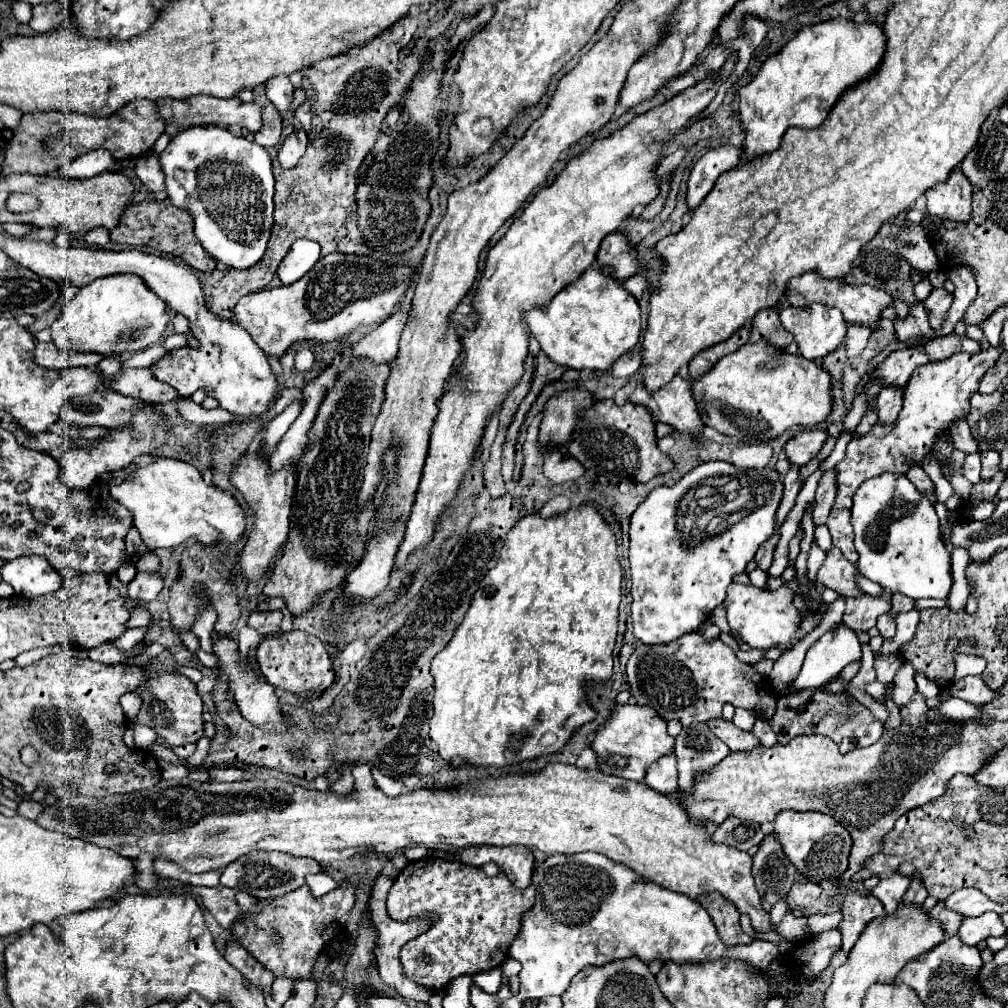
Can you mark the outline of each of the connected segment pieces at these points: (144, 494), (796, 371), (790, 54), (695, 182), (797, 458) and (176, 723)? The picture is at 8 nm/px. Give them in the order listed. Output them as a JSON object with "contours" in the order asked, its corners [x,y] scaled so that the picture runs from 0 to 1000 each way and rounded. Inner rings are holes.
{"contours":[[[[154,452],[154,456],[146,462],[136,462],[128,476],[122,476],[120,480],[108,480],[108,492],[132,510],[132,522],[138,526],[146,546],[172,544],[188,534],[195,534],[199,540],[213,540],[215,536],[235,538],[243,528],[243,506],[233,498],[233,494],[227,488],[203,480],[199,468],[191,460],[176,454]]],[[[755,337],[753,341],[739,341],[731,349],[717,353],[705,365],[703,371],[695,373],[693,377],[688,377],[686,383],[689,389],[689,397],[693,401],[693,409],[697,409],[697,419],[703,425],[709,425],[741,440],[765,438],[787,423],[809,425],[811,421],[818,419],[826,407],[824,373],[813,361],[797,357],[797,353],[793,351],[781,351],[781,349],[771,351],[759,337]]],[[[828,18],[793,30],[773,54],[759,60],[747,81],[733,89],[735,125],[739,129],[737,159],[743,161],[767,151],[785,125],[813,125],[840,85],[850,83],[870,69],[876,52],[878,34],[870,24],[848,24],[838,18]]],[[[713,145],[709,149],[703,149],[693,157],[693,161],[688,165],[686,175],[684,175],[684,188],[682,188],[682,204],[688,210],[695,198],[705,190],[709,185],[711,177],[721,171],[731,167],[735,161],[735,147],[729,145]]],[[[799,427],[779,440],[777,452],[783,456],[785,462],[799,462],[814,446],[818,437],[818,427]]],[[[158,665],[156,669],[148,669],[146,677],[136,685],[140,687],[142,700],[136,708],[136,716],[152,722],[166,738],[168,736],[195,736],[201,732],[201,694],[193,683],[193,679],[176,669]]]]}

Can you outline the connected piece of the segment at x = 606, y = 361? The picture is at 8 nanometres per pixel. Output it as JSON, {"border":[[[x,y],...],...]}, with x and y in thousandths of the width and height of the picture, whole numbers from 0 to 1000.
{"border":[[[586,264],[551,292],[541,306],[519,310],[519,321],[547,359],[568,367],[602,369],[614,353],[622,351],[634,339],[636,308],[632,298],[604,274],[604,268]]]}

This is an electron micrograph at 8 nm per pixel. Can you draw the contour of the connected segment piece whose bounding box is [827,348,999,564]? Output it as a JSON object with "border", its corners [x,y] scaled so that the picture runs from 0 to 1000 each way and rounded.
{"border":[[[991,345],[973,347],[967,353],[951,351],[943,353],[943,357],[936,359],[922,359],[908,367],[908,373],[900,379],[896,387],[896,405],[890,417],[884,423],[868,421],[856,435],[846,435],[840,442],[838,454],[828,462],[830,468],[830,494],[824,504],[820,522],[826,534],[826,542],[836,548],[842,558],[850,558],[852,550],[846,542],[846,522],[844,522],[844,504],[846,504],[846,490],[850,484],[876,468],[900,470],[904,462],[916,462],[920,450],[926,448],[926,442],[934,431],[938,431],[943,421],[951,415],[959,415],[961,411],[961,397],[969,389],[971,377],[975,375],[977,367],[987,361],[991,355]]]}

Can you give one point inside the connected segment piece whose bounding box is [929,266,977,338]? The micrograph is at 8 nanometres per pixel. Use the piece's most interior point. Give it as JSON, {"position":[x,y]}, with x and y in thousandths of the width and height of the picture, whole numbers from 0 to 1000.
{"position":[954,274]}

